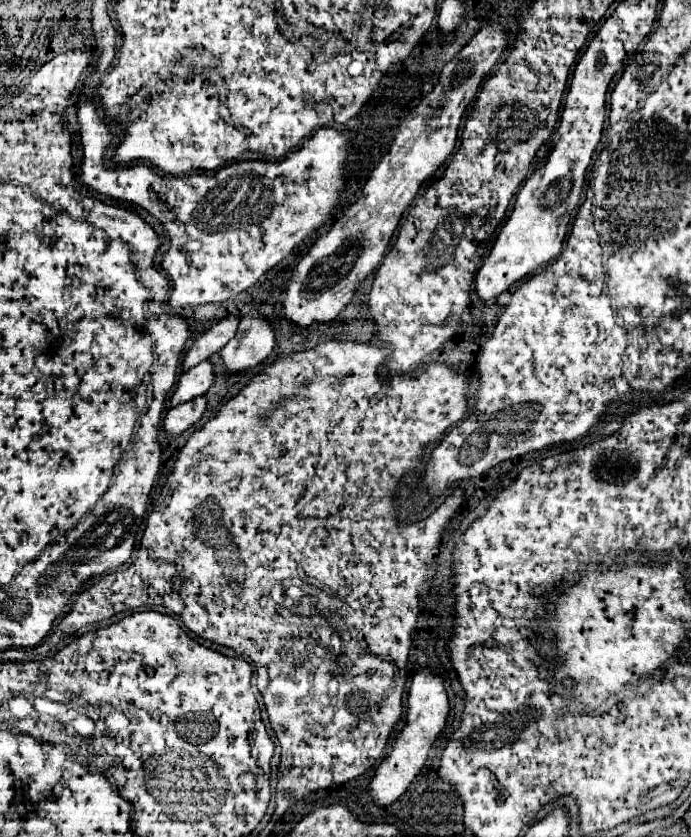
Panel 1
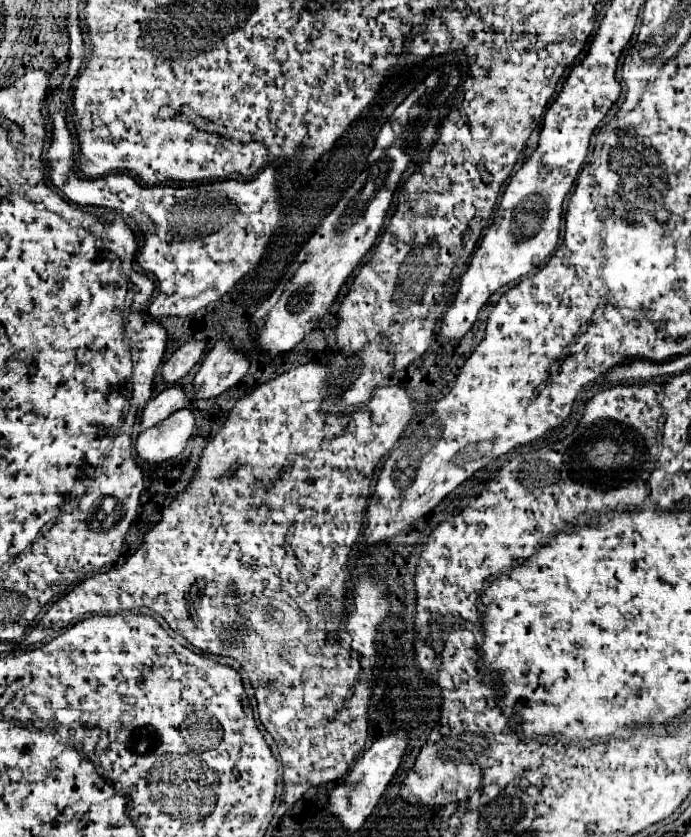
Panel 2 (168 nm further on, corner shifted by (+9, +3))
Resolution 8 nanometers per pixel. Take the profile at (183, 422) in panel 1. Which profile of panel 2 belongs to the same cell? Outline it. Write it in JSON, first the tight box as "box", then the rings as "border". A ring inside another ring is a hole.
{"box":[136,408,194,462],"border":[[[188,408],[170,414],[170,418],[158,422],[156,426],[142,430],[136,440],[136,452],[146,462],[164,462],[178,456],[188,438],[192,436],[194,414]]]}

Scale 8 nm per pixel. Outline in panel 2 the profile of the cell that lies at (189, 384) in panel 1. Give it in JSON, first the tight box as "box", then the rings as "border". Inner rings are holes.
{"box":[140,384,188,428],"border":[[[172,384],[168,386],[164,392],[160,392],[158,396],[154,396],[142,410],[142,424],[140,428],[150,428],[154,424],[158,424],[160,420],[168,418],[172,412],[184,408],[188,402],[186,392],[180,384]]]}

